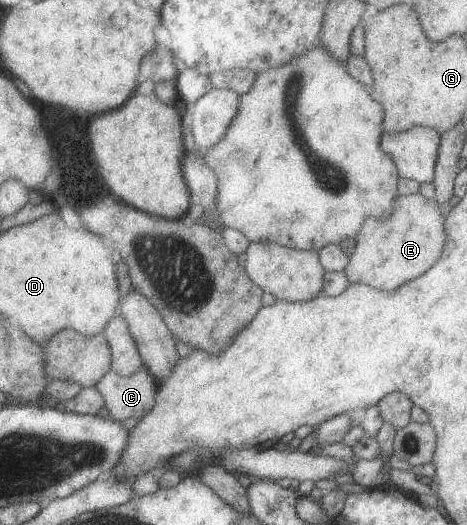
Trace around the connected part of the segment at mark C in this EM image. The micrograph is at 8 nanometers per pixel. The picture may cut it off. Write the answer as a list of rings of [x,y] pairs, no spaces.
[[[142,366],[129,377],[110,370],[94,388],[104,397],[104,405],[113,420],[121,421],[144,418],[154,408],[158,385],[149,369]]]

